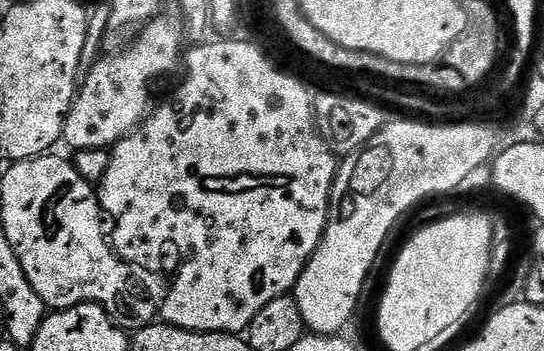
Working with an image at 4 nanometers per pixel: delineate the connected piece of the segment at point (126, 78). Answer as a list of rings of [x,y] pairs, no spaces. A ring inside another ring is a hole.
[[[157,16],[136,36],[121,54],[113,58],[98,57],[91,70],[83,75],[64,121],[62,142],[69,146],[69,151],[86,148],[108,150],[136,131],[150,113],[148,81],[159,74],[170,73],[179,62],[181,65],[185,46],[180,39],[180,26],[174,19]]]

